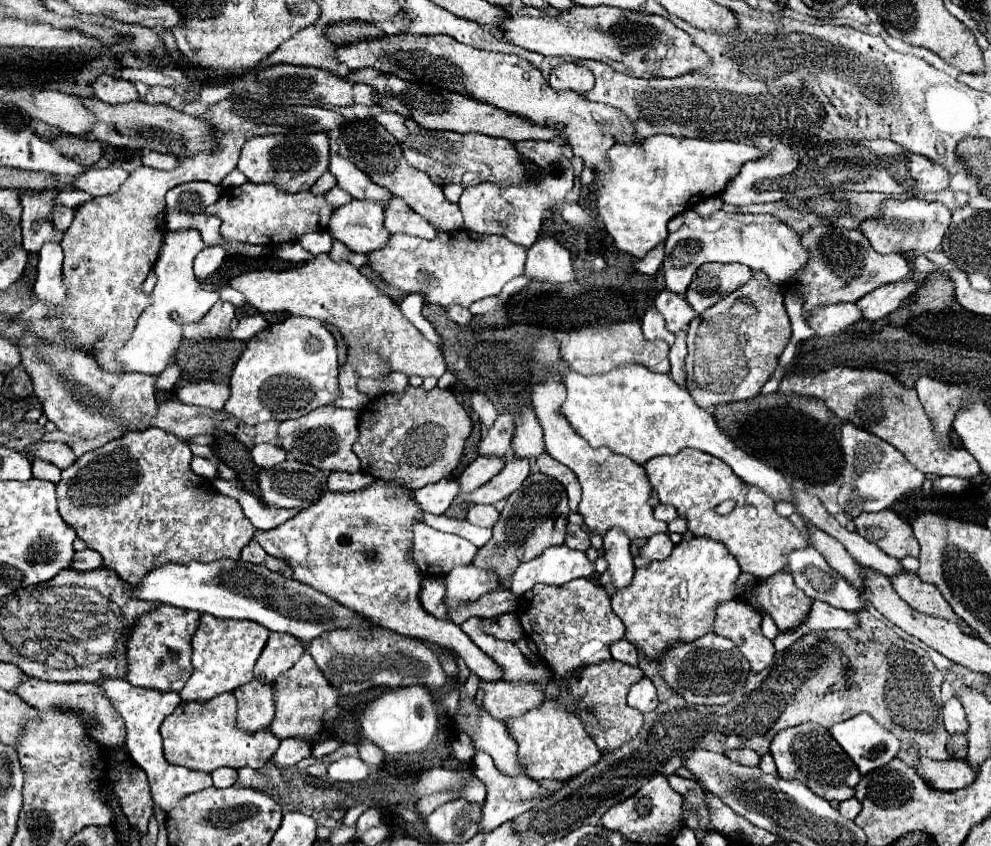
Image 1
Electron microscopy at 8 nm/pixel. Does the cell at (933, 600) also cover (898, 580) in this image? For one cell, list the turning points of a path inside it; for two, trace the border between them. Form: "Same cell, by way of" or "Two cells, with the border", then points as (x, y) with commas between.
Same cell, by way of (921, 597)

